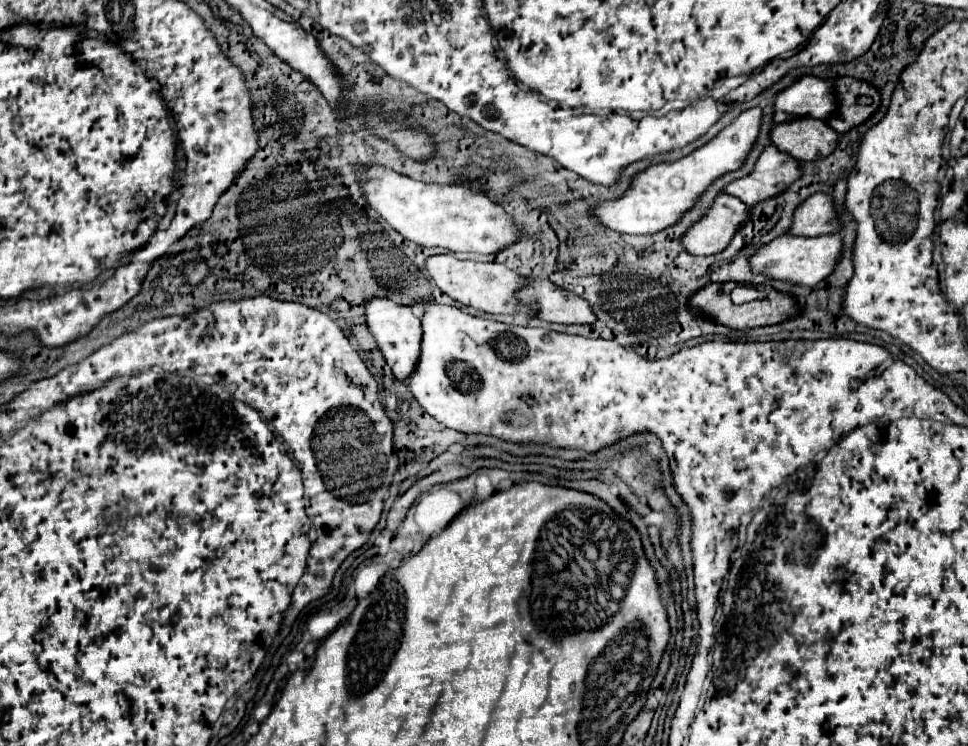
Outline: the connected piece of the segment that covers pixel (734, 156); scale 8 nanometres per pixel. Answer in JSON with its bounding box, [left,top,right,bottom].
[593,107,763,235]

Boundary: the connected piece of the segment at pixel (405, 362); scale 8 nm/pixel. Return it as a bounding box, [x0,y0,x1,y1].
[365,297,421,381]

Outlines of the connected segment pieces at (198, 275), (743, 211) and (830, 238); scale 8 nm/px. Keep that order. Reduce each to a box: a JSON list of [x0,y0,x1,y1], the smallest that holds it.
[[185,261,207,285],[683,195,749,255],[751,235,843,285]]

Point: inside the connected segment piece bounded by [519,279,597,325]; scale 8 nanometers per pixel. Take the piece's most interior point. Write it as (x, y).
(557, 305)

